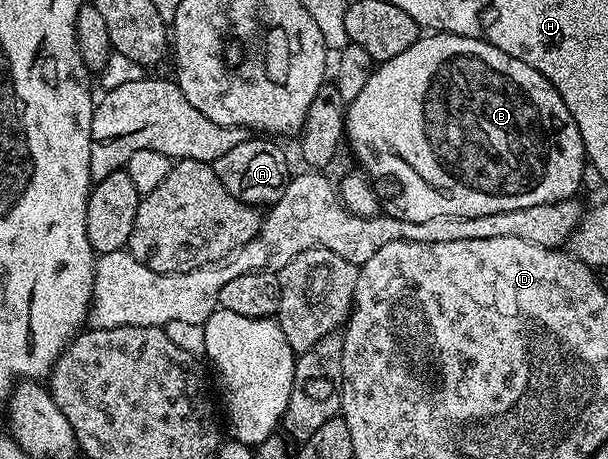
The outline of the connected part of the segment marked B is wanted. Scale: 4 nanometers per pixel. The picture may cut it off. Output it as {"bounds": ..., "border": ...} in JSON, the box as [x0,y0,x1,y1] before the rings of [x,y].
{"bounds":[344,34,586,221],"border":[[[425,34],[414,41],[410,49],[398,53],[398,57],[390,57],[390,61],[379,64],[358,97],[347,104],[344,129],[347,146],[352,146],[357,161],[364,166],[363,174],[370,180],[383,214],[393,215],[402,221],[426,221],[430,217],[443,215],[478,217],[510,209],[530,209],[530,205],[557,203],[577,194],[576,190],[584,179],[584,167],[586,171],[586,156],[578,125],[574,125],[574,117],[570,117],[570,109],[566,109],[566,101],[562,101],[558,89],[554,89],[554,85],[550,85],[550,81],[546,81],[538,69],[530,69],[526,61],[518,61],[518,57],[502,53],[502,49],[490,45],[485,39],[471,39],[465,35]]]}

